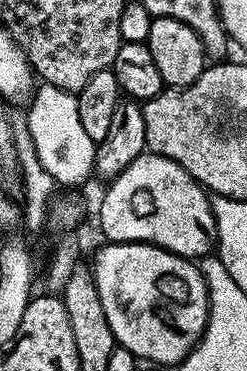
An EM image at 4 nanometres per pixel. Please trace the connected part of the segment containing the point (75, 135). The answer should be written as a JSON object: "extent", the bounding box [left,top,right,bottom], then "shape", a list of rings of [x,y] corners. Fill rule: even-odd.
{"extent":[28,84,98,186],"shape":[[[43,84],[33,94],[33,100],[34,110],[28,113],[28,122],[40,163],[59,186],[84,184],[95,174],[98,145],[84,132],[80,123],[77,96],[68,91],[60,91],[60,87]]]}

